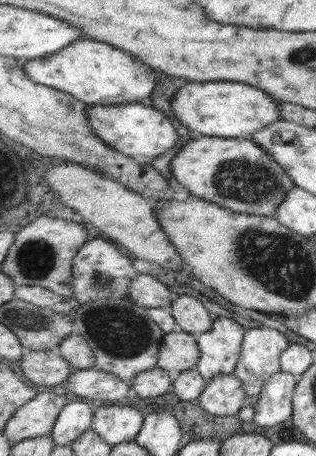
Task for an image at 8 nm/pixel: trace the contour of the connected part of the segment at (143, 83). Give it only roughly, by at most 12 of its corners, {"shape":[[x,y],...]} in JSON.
{"shape":[[87,38],[28,59],[34,82],[89,105],[155,90],[155,70]]}

